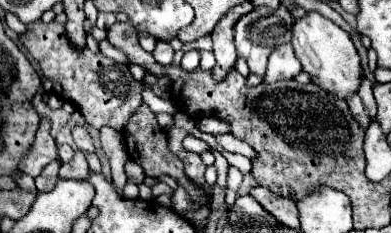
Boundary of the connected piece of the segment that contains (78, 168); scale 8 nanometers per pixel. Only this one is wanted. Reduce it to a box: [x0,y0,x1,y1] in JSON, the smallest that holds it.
[59,151,89,181]

